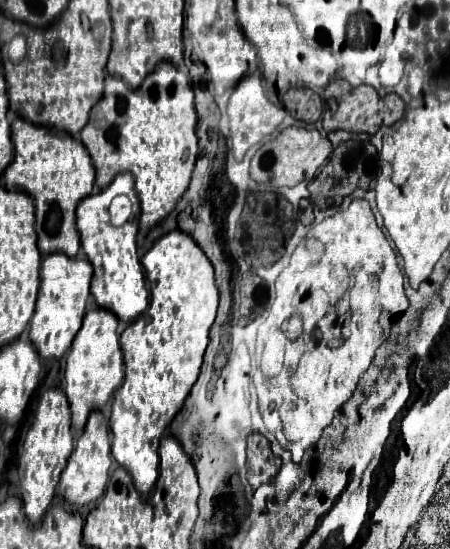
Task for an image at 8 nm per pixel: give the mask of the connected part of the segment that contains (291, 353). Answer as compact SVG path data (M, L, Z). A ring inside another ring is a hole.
M354 198L348 208L340 208L334 216L324 218L324 222L314 226L312 232L314 236L296 246L290 264L276 280L276 300L268 320L258 330L256 346L260 362L254 384L260 402L260 414L266 428L278 436L280 444L292 450L294 462L300 462L300 454L304 454L304 450L318 440L322 428L332 422L334 412L352 396L352 390L370 366L376 348L384 342L392 324L392 316L402 314L408 308L408 298L404 296L402 286L402 272L396 266L396 254L378 228L370 204L364 198ZM292 314L300 314L304 322L304 330L298 340L290 340L282 332L282 324Z

